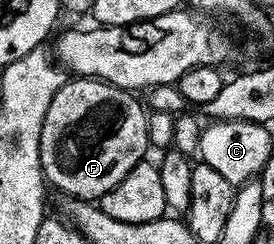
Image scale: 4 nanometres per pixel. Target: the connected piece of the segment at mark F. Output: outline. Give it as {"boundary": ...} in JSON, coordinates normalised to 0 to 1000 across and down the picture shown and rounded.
{"boundary":[[[277,311],[259,328],[237,332],[234,348],[212,361],[197,410],[182,410],[182,443],[168,443],[168,492],[153,508],[153,557],[146,561],[146,684],[161,693],[164,734],[172,734],[186,758],[193,746],[193,754],[234,791],[234,803],[299,811],[310,820],[358,820],[387,787],[401,787],[401,770],[416,770],[431,758],[431,750],[518,660],[529,635],[536,635],[526,627],[547,615],[540,578],[544,471],[511,439],[511,418],[496,402],[507,398],[500,398],[493,381],[449,369],[427,352],[405,352],[394,336],[369,336],[361,320],[296,320]]]}

